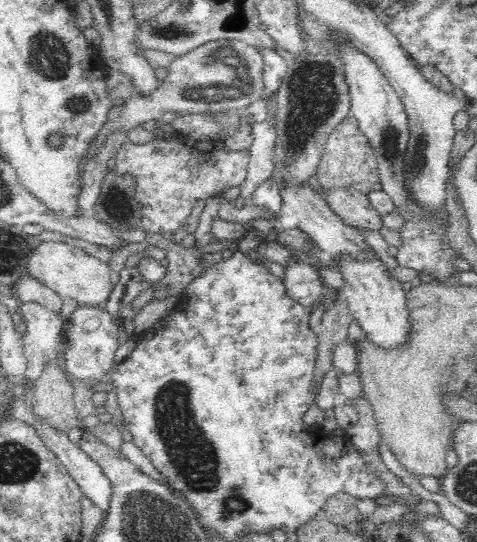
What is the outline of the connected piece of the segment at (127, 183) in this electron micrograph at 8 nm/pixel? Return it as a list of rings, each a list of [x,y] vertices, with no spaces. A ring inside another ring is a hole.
[[[116,168],[108,171],[95,201],[93,217],[108,223],[118,234],[140,229],[144,208],[136,197],[137,189],[137,177],[120,175]]]

